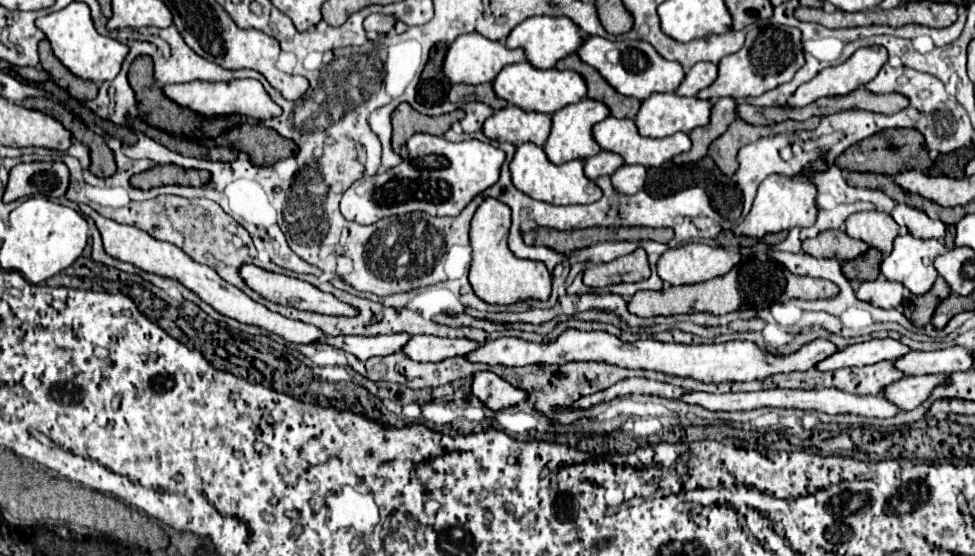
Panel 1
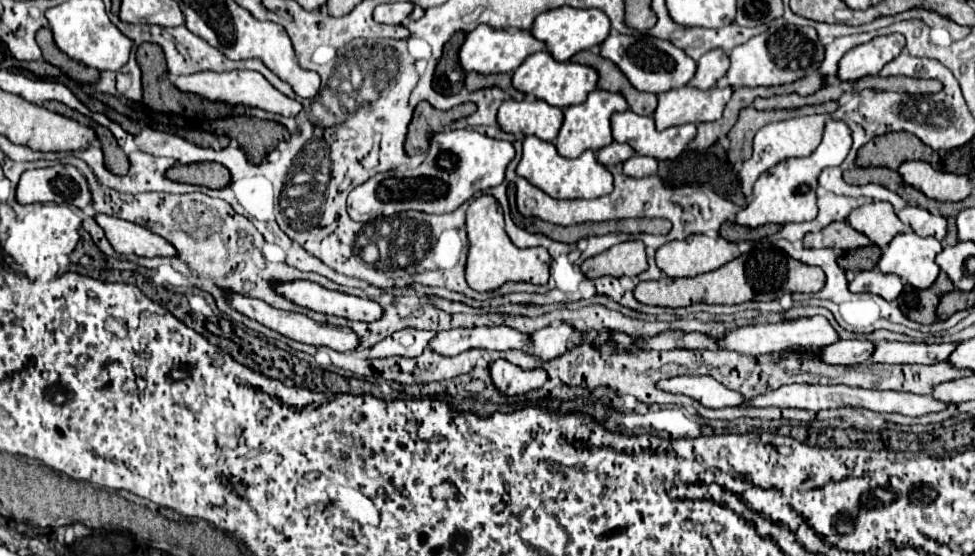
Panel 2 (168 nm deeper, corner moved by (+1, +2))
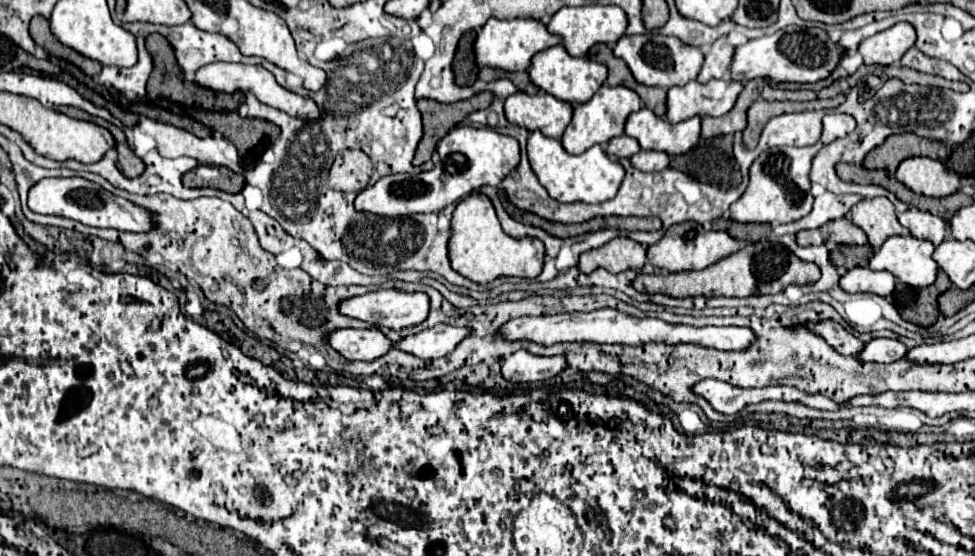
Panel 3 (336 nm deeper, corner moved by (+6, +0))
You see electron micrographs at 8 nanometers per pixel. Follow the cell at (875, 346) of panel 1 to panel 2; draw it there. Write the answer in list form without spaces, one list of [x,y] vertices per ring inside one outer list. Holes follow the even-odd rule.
[[[877,343],[873,361],[875,363],[921,363],[921,365],[935,365],[947,361],[949,355],[955,351],[959,343],[941,343],[941,345],[927,345],[927,343]]]

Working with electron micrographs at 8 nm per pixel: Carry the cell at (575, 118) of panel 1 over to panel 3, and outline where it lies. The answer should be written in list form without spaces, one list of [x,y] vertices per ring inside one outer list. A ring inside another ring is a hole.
[[[602,85],[594,93],[594,97],[590,101],[580,103],[580,105],[574,107],[572,121],[566,127],[560,143],[562,143],[564,151],[570,153],[570,155],[584,153],[592,145],[608,143],[612,137],[618,137],[618,135],[624,133],[624,121],[626,121],[626,117],[632,111],[638,111],[638,109],[642,109],[642,101],[640,101],[640,97],[632,89],[628,89],[628,87],[608,87],[608,85]]]

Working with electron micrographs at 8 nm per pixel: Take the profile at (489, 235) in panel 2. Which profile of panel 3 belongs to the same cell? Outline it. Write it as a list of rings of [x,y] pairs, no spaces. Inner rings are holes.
[[[472,193],[470,197],[464,197],[454,209],[448,255],[454,271],[480,285],[486,285],[498,277],[534,279],[542,273],[542,265],[544,265],[542,241],[532,237],[514,239],[506,235],[500,227],[492,201],[482,193]]]

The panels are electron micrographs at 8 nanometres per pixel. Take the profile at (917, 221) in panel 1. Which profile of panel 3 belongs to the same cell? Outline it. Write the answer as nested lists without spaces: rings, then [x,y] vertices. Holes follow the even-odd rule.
[[[910,207],[906,213],[898,215],[898,221],[910,229],[912,237],[918,239],[928,239],[934,245],[940,245],[946,235],[946,223],[942,217],[936,217],[932,213],[924,213],[916,207]]]

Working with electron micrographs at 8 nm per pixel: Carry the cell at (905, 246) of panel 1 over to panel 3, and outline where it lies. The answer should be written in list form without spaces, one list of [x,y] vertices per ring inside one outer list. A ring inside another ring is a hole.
[[[888,237],[870,259],[872,271],[890,271],[898,281],[912,287],[928,287],[934,283],[938,265],[932,259],[934,245],[924,239]]]

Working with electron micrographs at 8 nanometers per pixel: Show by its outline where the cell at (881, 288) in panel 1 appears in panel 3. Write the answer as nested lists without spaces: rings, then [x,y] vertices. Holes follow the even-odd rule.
[[[854,267],[840,279],[840,287],[848,293],[874,293],[880,297],[888,297],[896,287],[896,277],[888,271]]]

